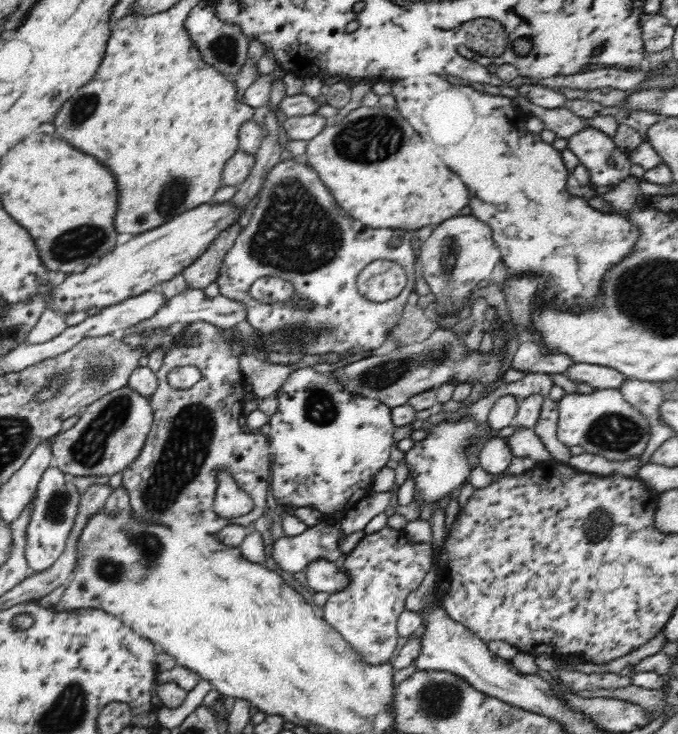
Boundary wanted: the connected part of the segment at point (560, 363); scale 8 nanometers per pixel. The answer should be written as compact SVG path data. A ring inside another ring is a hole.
M522 340L510 360L510 368L524 374L556 374L572 363L565 354L542 353L539 345L531 340Z

